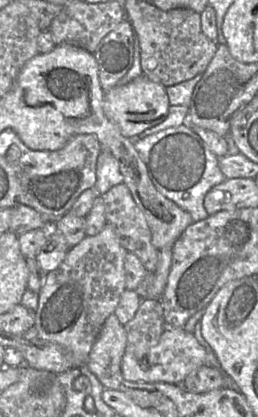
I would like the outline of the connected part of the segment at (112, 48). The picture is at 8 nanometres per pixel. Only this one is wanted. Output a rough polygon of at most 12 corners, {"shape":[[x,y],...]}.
{"shape":[[128,19],[93,53],[102,89],[116,87],[132,66]]}

